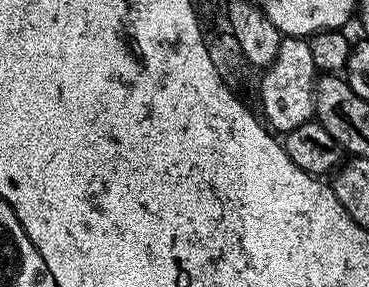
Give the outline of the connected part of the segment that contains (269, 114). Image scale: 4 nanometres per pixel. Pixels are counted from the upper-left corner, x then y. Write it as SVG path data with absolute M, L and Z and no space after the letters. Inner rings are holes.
M296 36L285 37L276 58L271 62L269 68L261 73L261 76L262 110L266 114L264 120L267 125L273 126L275 129L282 128L281 131L287 133L296 126L307 124L310 120L315 119L316 69L312 62L309 39Z

